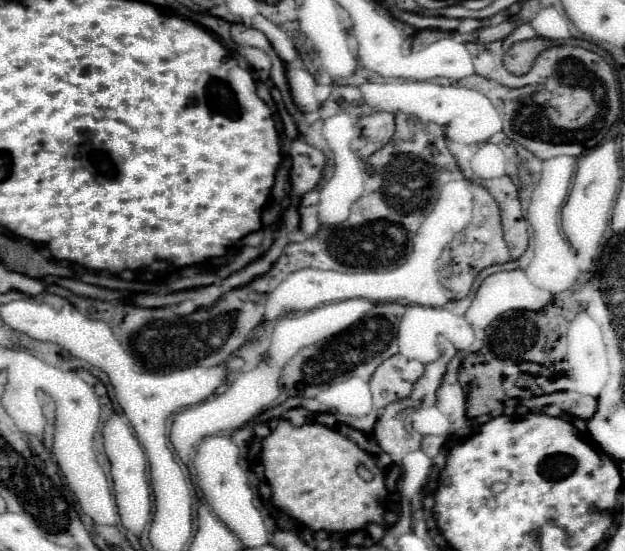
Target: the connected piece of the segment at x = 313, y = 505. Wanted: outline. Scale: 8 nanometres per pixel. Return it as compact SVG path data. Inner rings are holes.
M280 419L278 427L262 439L260 459L272 487L272 503L312 531L356 531L368 523L384 523L384 475L376 467L372 455L338 431L318 423L294 427L290 421ZM358 463L370 469L374 475L372 481L364 481L358 475Z

